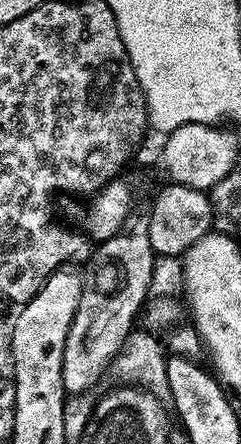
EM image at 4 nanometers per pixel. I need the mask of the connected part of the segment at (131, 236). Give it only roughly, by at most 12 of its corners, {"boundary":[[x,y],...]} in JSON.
{"boundary":[[132,215],[86,265],[64,386],[102,379],[146,309],[155,259]]}

